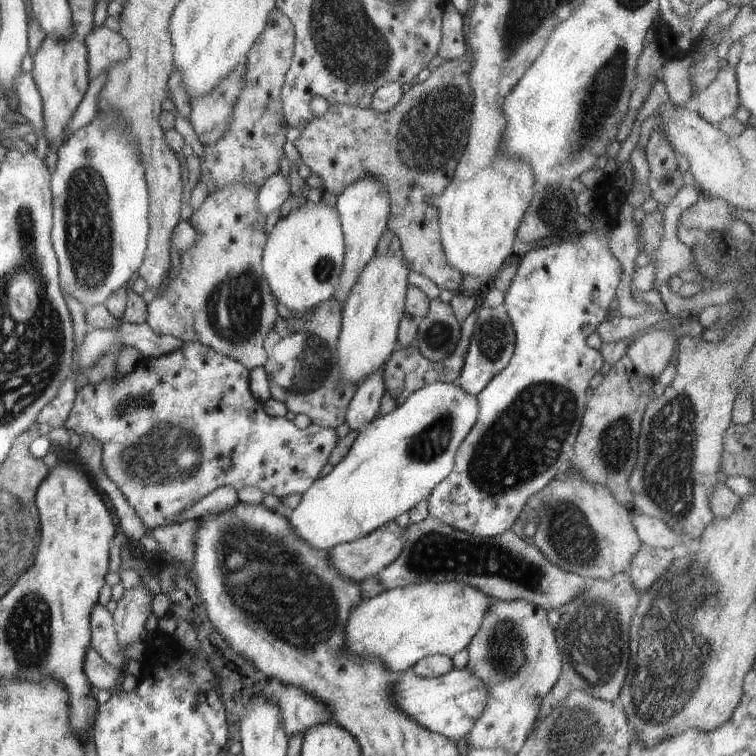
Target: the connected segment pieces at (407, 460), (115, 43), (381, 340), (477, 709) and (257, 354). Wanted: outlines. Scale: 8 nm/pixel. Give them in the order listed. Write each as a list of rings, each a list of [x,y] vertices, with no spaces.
[[[434,382],[413,392],[402,406],[386,416],[370,421],[359,430],[348,454],[333,470],[306,490],[294,508],[288,512],[288,522],[296,536],[321,550],[330,550],[342,543],[357,541],[384,524],[395,522],[404,512],[410,512],[420,500],[428,499],[430,492],[452,472],[455,456],[463,440],[478,420],[477,396],[462,390],[454,383]]]
[[[104,24],[93,28],[86,37],[90,79],[106,72],[112,64],[126,60],[128,41],[118,31]]]
[[[400,251],[394,254],[376,252],[342,302],[342,328],[336,344],[336,358],[344,386],[360,385],[376,370],[383,368],[395,351],[398,326],[405,314],[405,298],[410,285],[408,272],[409,265]]]
[[[465,667],[463,669],[452,668],[450,672],[443,674],[438,678],[424,678],[416,676],[412,669],[396,674],[394,682],[394,702],[402,712],[406,712],[414,722],[418,722],[422,728],[428,728],[432,732],[446,736],[448,740],[456,743],[461,738],[466,739],[468,732],[474,728],[476,720],[482,716],[490,698],[489,684],[483,679],[474,676],[474,672]]]
[[[255,183],[228,184],[204,199],[190,220],[198,232],[196,244],[180,252],[179,274],[147,305],[146,314],[146,322],[156,334],[172,334],[182,343],[201,342],[232,360],[238,360],[249,371],[264,366],[267,360],[264,340],[279,318],[277,299],[264,278],[261,265],[267,234],[264,233],[266,216],[258,214],[258,191],[259,187]]]

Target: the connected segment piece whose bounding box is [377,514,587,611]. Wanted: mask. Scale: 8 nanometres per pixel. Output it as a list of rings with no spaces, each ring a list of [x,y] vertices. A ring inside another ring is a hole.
[[[428,514],[420,522],[410,524],[404,536],[406,544],[400,556],[377,574],[380,584],[386,589],[454,581],[476,588],[494,600],[527,600],[549,611],[562,610],[586,586],[583,577],[550,564],[531,540],[524,540],[512,530],[496,538],[483,539],[460,532]]]

